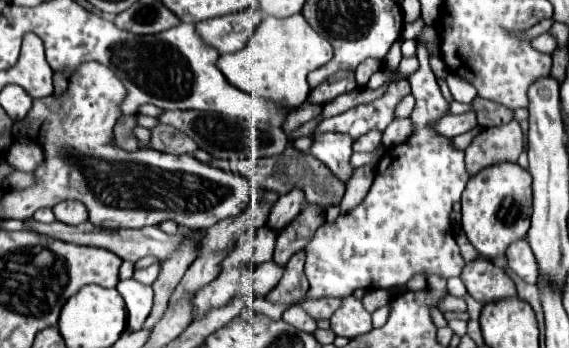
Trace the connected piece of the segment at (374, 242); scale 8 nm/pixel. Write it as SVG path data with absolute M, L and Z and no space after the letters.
M423 44L417 46L417 60L419 70L409 76L409 84L415 96L415 108L411 112L411 120L415 124L413 136L399 144L385 150L381 160L375 166L375 180L359 206L353 210L339 214L333 222L325 220L315 236L305 246L305 272L309 278L309 292L305 298L345 298L351 296L357 288L391 288L391 286L405 286L415 276L441 276L451 278L459 276L465 260L459 254L459 246L451 232L451 206L461 198L463 186L469 180L469 174L463 164L463 152L453 150L449 140L439 136L435 130L429 128L431 122L439 120L447 112L447 100L443 98L439 84L429 68L429 52Z

